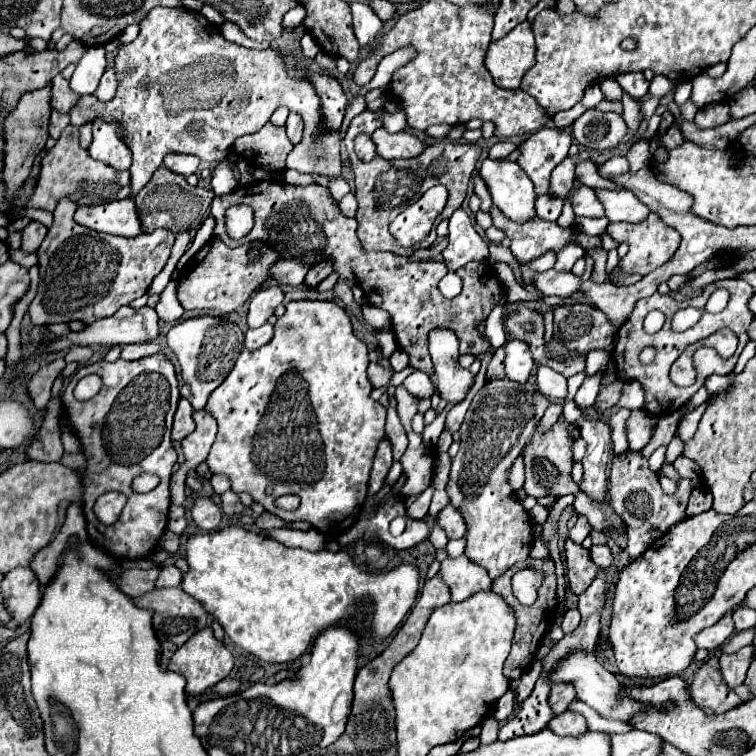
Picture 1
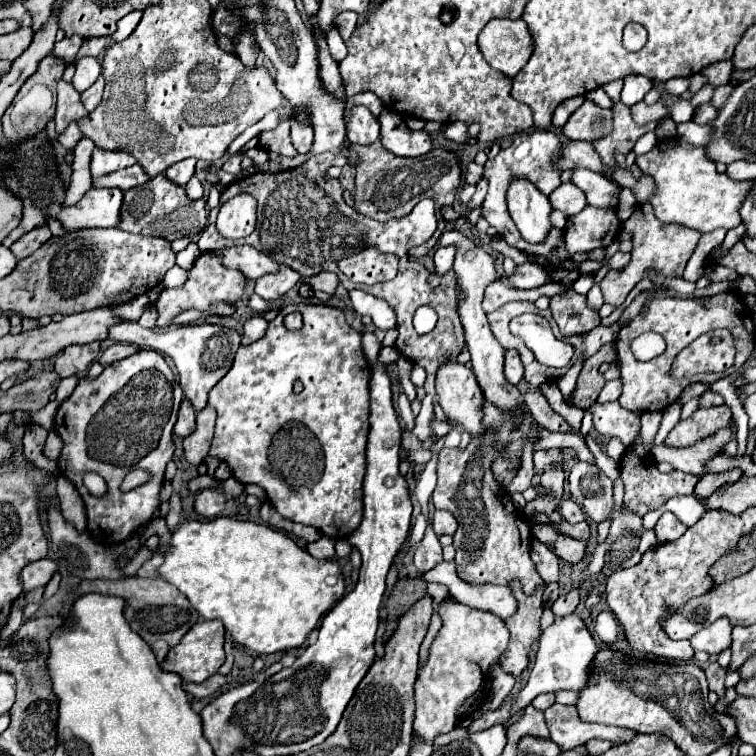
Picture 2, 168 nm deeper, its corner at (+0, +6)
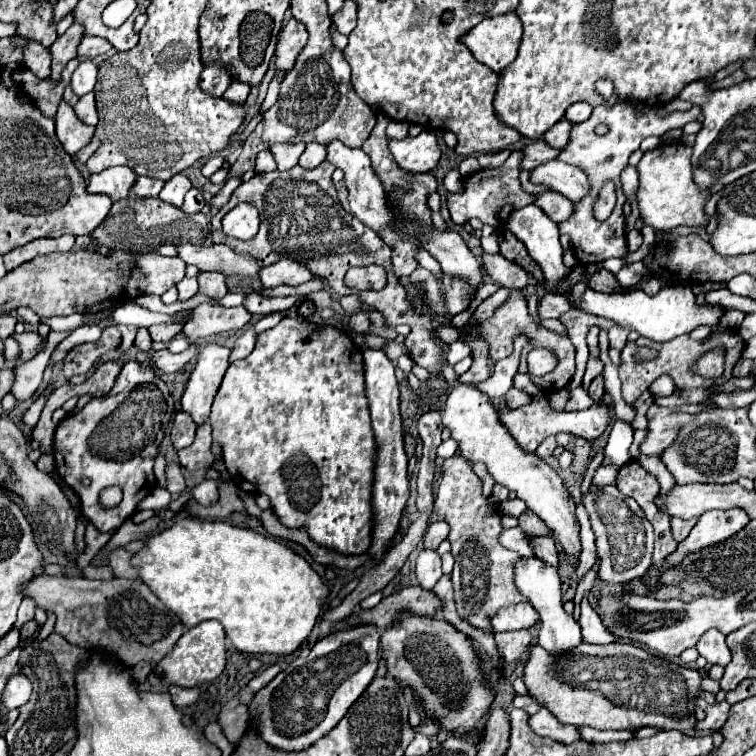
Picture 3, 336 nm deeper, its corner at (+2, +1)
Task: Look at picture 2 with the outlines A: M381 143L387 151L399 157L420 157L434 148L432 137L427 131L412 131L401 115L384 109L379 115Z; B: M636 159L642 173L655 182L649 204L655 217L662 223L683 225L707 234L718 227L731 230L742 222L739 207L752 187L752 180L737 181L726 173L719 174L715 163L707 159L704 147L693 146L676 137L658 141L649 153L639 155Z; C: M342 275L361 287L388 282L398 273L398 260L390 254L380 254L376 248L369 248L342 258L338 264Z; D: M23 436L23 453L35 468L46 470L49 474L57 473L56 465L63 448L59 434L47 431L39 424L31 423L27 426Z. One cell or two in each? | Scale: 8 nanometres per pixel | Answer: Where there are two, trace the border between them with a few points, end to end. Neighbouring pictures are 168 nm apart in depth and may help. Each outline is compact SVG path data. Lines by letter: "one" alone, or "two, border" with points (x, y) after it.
A: one
B: one
C: one
D: two, border (48, 431), (42, 446), (42, 452), (55, 462)

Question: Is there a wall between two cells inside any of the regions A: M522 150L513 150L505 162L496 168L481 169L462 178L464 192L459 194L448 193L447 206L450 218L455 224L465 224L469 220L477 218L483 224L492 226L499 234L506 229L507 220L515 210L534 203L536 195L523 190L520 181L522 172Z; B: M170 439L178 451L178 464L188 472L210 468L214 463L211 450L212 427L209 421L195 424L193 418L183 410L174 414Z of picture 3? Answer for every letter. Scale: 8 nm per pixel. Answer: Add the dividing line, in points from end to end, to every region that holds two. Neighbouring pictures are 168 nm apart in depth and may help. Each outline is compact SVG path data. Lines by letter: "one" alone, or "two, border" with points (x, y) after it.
A: one
B: two, border (198, 425), (193, 440), (178, 451)

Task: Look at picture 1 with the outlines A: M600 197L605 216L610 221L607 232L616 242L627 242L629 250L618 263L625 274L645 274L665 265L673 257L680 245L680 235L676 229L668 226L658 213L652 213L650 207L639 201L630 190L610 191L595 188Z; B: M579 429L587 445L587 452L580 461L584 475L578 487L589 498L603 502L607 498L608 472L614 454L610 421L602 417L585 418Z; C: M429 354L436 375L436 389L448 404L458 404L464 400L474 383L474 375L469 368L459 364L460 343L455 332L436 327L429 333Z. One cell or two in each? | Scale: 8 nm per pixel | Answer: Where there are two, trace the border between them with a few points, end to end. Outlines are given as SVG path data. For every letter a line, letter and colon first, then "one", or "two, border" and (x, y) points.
A: two, border (651, 212), (644, 220), (636, 223), (625, 221), (610, 222)
B: one
C: one

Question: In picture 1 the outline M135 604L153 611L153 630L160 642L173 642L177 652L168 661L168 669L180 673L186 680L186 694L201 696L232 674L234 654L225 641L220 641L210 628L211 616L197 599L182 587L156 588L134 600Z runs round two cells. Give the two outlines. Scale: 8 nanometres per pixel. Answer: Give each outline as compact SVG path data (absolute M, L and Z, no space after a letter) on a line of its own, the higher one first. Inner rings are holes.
M182 587L156 588L155 591L134 600L135 604L153 611L153 630L160 642L173 642L176 648L187 643L193 635L206 629L211 623L211 616L197 599L191 597Z
M208 625L203 631L193 635L183 646L178 647L177 652L168 661L168 669L175 673L180 673L186 680L185 690L187 695L201 696L232 674L235 660L234 654L232 654L229 645L227 649L225 647L227 643L217 639L213 633L210 625Z

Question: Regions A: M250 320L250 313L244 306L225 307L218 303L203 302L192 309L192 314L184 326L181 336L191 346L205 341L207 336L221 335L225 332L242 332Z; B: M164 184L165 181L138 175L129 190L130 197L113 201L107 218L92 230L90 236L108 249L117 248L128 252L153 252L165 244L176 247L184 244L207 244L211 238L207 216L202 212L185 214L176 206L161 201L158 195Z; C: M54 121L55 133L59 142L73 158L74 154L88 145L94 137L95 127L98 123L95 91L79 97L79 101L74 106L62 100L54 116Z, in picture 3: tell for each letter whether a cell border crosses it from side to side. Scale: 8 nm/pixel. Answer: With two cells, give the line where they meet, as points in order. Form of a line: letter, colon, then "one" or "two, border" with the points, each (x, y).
A: one
B: two, border (130, 197), (144, 196), (157, 197)
C: two, border (73, 106), (74, 113), (83, 122), (94, 127)

